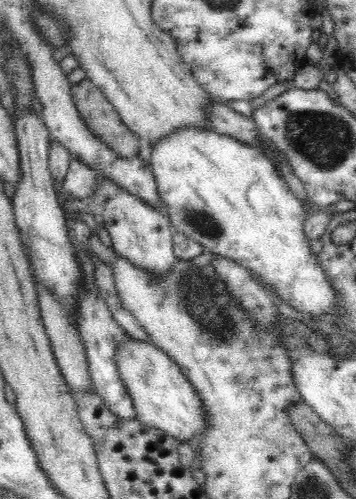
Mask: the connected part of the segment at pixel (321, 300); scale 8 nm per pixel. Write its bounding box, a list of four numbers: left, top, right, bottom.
[150,127,338,324]

